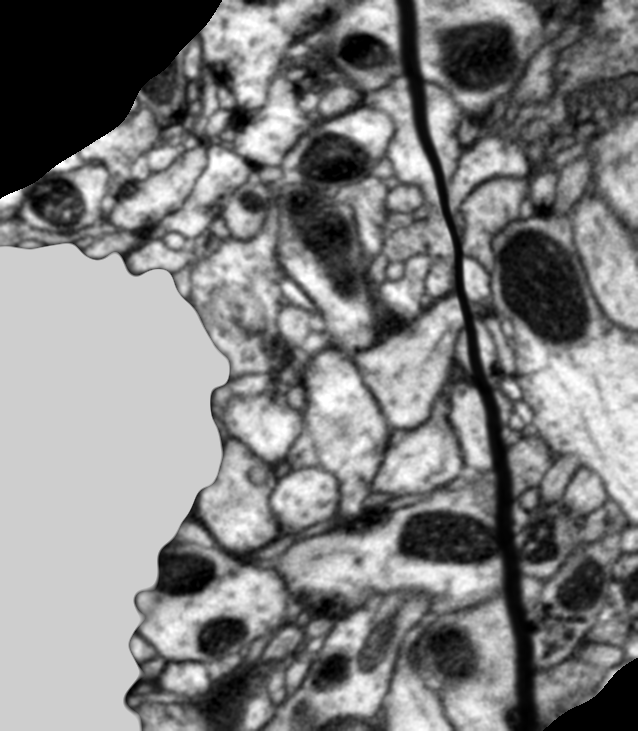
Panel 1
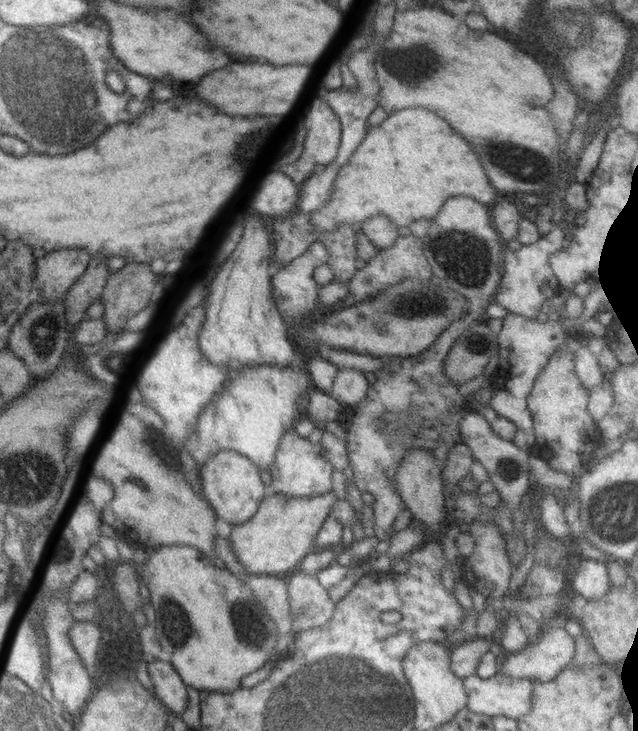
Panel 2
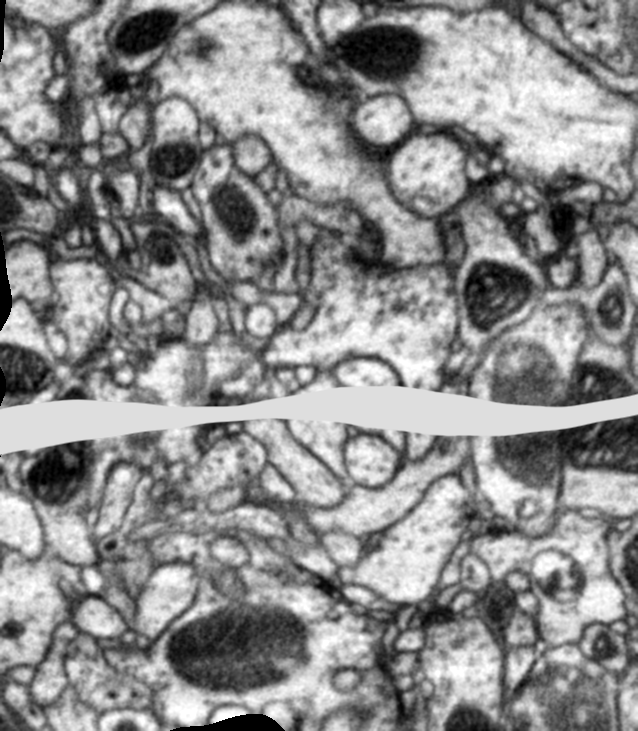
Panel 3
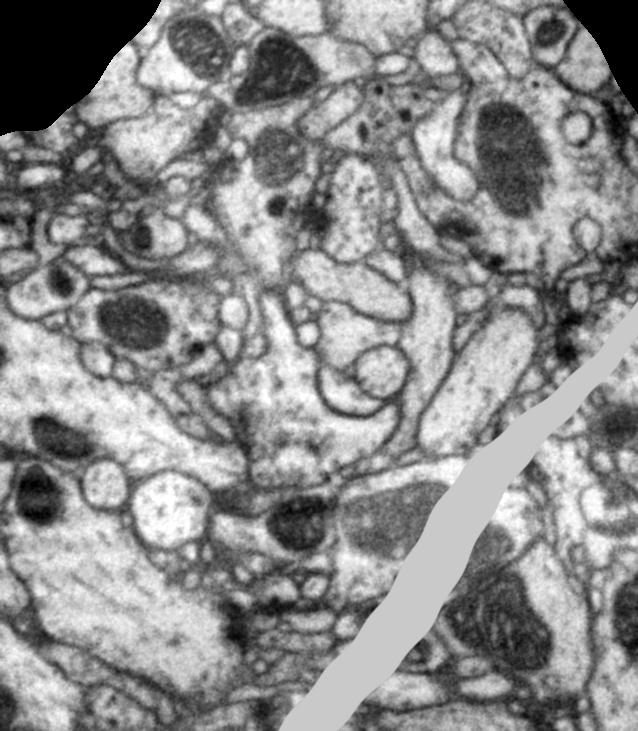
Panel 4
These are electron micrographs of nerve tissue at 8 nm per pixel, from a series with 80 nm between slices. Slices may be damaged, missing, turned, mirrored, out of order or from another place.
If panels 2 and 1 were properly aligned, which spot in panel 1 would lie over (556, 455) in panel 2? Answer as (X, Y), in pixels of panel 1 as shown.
(132, 221)

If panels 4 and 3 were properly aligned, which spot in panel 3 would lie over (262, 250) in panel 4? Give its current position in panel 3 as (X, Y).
(221, 369)

